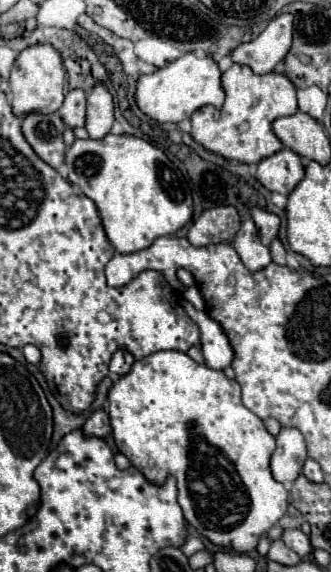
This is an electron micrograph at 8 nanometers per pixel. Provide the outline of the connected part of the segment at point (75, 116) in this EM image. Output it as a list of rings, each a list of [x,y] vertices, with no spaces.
[[[72,89],[62,107],[58,109],[62,121],[70,127],[70,129],[76,129],[76,127],[84,127],[84,117],[86,117],[86,93],[82,89]]]

